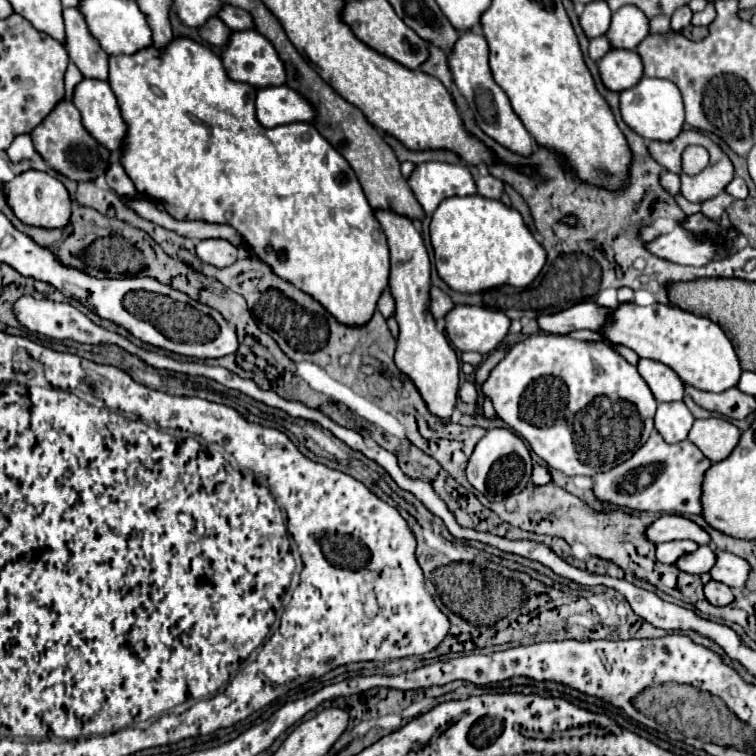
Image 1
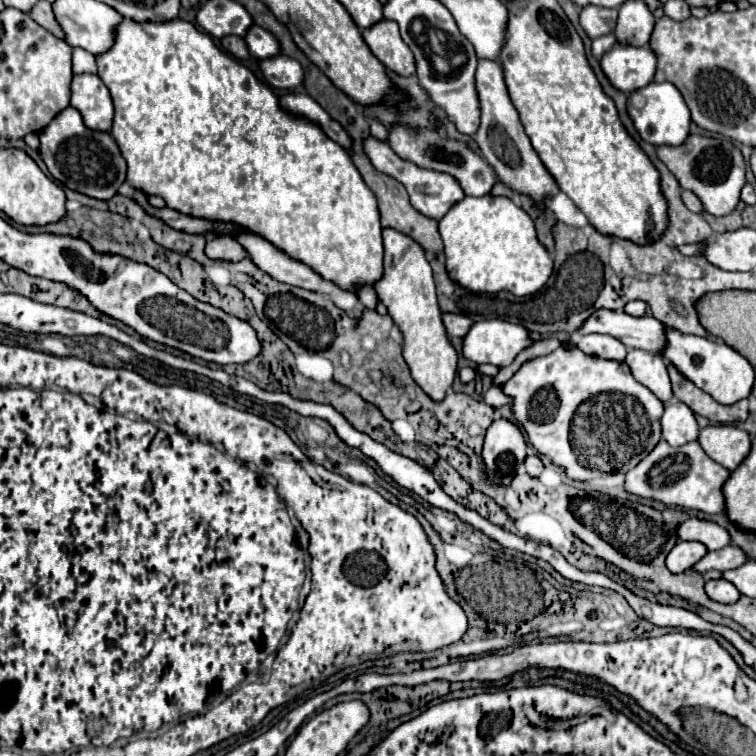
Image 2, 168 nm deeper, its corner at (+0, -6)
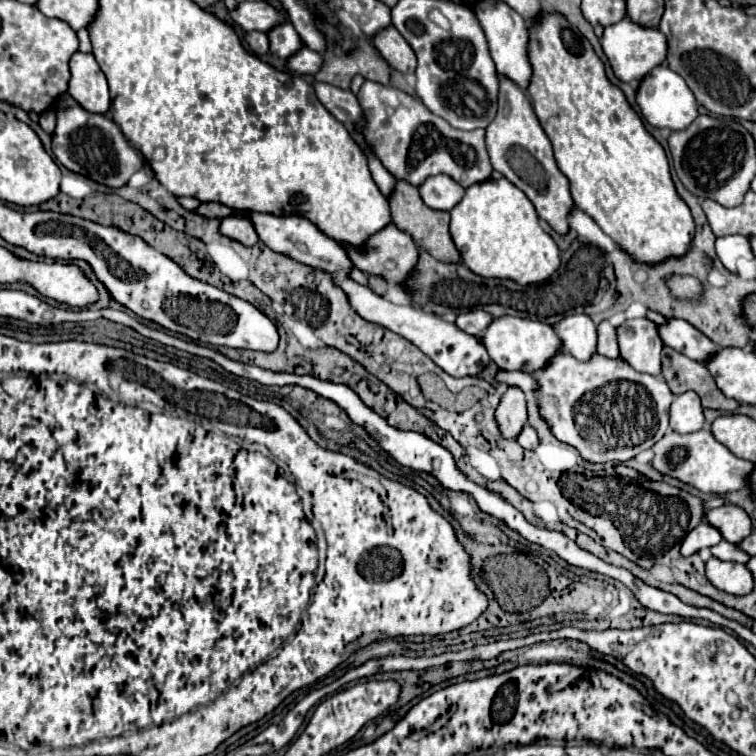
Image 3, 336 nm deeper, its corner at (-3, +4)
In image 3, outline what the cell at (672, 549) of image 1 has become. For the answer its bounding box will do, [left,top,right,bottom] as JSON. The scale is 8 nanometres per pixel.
[681,521,723,555]

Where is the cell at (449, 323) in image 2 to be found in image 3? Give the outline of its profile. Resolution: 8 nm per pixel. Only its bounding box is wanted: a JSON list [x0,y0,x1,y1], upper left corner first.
[455,311,493,339]

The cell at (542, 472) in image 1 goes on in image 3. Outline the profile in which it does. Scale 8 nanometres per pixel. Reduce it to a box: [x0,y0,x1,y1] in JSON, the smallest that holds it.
[517,425,539,449]

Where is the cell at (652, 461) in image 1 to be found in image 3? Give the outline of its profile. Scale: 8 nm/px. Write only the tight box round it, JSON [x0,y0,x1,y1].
[653,429,755,495]

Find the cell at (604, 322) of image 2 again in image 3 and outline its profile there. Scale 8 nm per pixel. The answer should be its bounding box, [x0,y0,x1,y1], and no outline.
[659,319,719,363]

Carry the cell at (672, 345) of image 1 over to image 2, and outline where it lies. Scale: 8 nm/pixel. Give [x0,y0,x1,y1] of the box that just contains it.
[660,327,754,405]

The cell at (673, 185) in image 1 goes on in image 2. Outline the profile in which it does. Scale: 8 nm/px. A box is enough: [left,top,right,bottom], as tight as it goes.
[682,191,702,213]

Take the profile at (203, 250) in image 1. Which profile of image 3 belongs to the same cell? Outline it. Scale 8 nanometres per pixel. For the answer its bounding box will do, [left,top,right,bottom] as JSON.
[219,213,259,245]

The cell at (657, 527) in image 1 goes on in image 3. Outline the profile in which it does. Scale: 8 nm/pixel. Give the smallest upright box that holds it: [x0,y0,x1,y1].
[705,505,753,543]

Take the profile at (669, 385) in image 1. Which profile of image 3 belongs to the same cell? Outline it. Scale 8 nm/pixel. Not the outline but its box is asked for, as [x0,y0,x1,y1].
[617,317,663,375]

